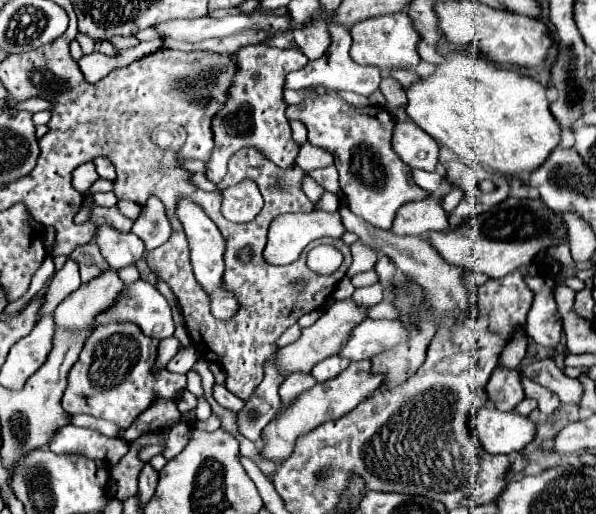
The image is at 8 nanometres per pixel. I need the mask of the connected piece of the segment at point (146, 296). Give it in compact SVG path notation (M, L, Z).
M137 280L129 286L123 286L123 290L119 292L119 296L115 298L115 302L103 310L101 314L97 314L93 326L105 326L105 324L117 324L117 322L131 322L131 324L137 324L141 328L141 332L145 332L147 336L153 336L157 340L161 338L167 338L167 336L173 336L173 318L171 318L171 308L167 304L167 300L145 280Z

